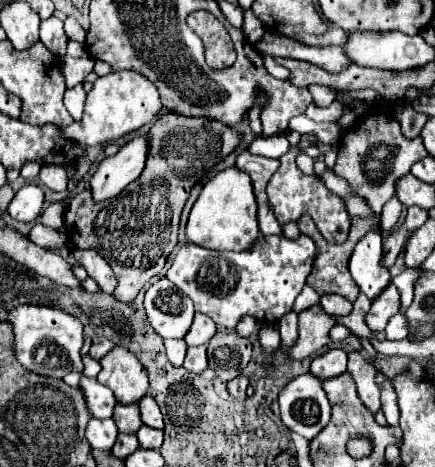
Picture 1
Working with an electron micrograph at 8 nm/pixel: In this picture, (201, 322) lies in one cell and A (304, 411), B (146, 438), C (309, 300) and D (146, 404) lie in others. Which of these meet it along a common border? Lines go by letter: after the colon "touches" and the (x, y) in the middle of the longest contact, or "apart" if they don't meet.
A: apart
B: apart
C: apart
D: apart

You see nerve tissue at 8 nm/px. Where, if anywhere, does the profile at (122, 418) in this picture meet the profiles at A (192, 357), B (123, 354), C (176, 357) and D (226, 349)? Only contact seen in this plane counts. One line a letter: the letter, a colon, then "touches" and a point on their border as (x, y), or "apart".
A: apart
B: touches (127, 404)
C: apart
D: apart

